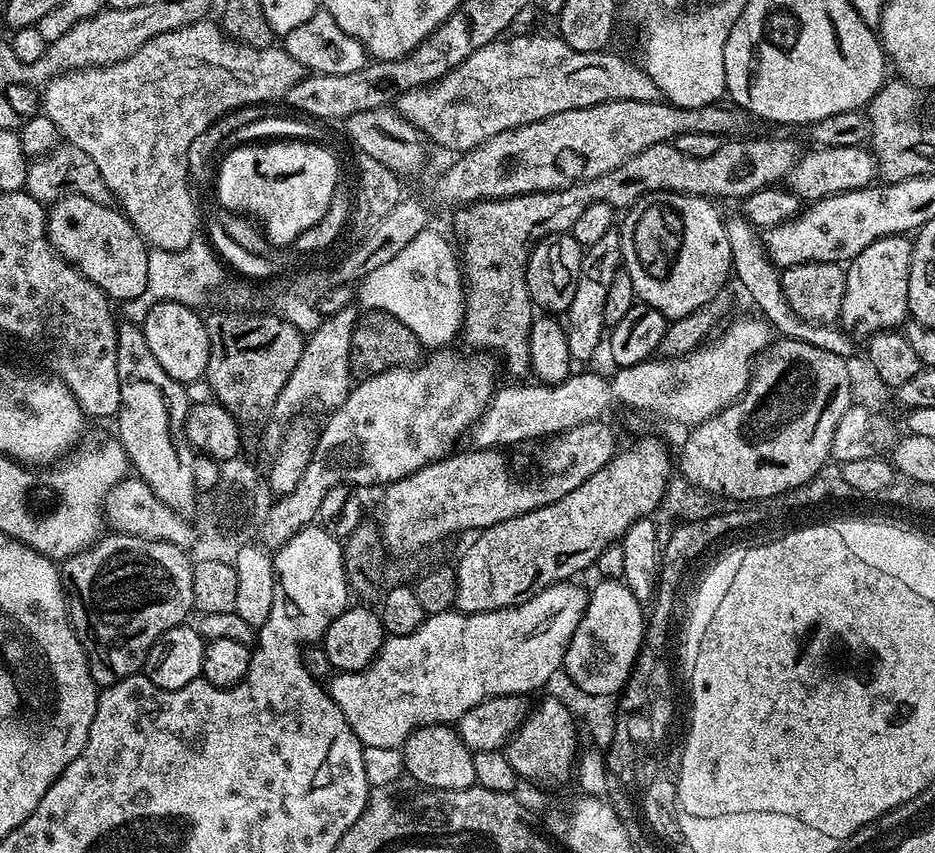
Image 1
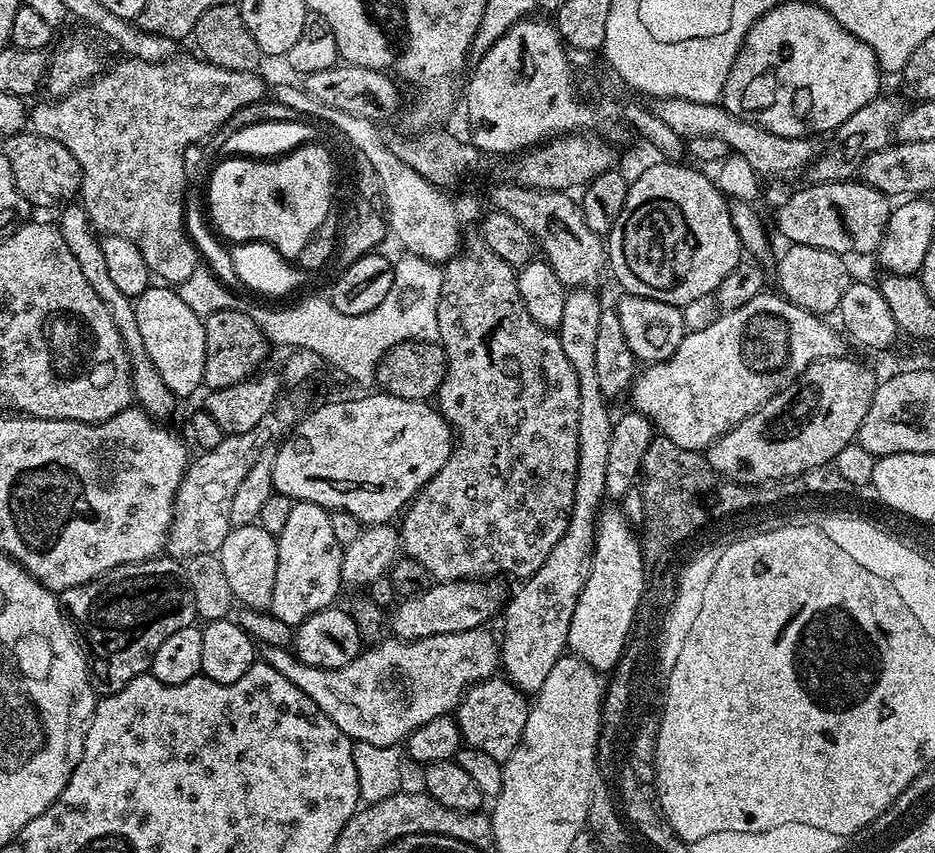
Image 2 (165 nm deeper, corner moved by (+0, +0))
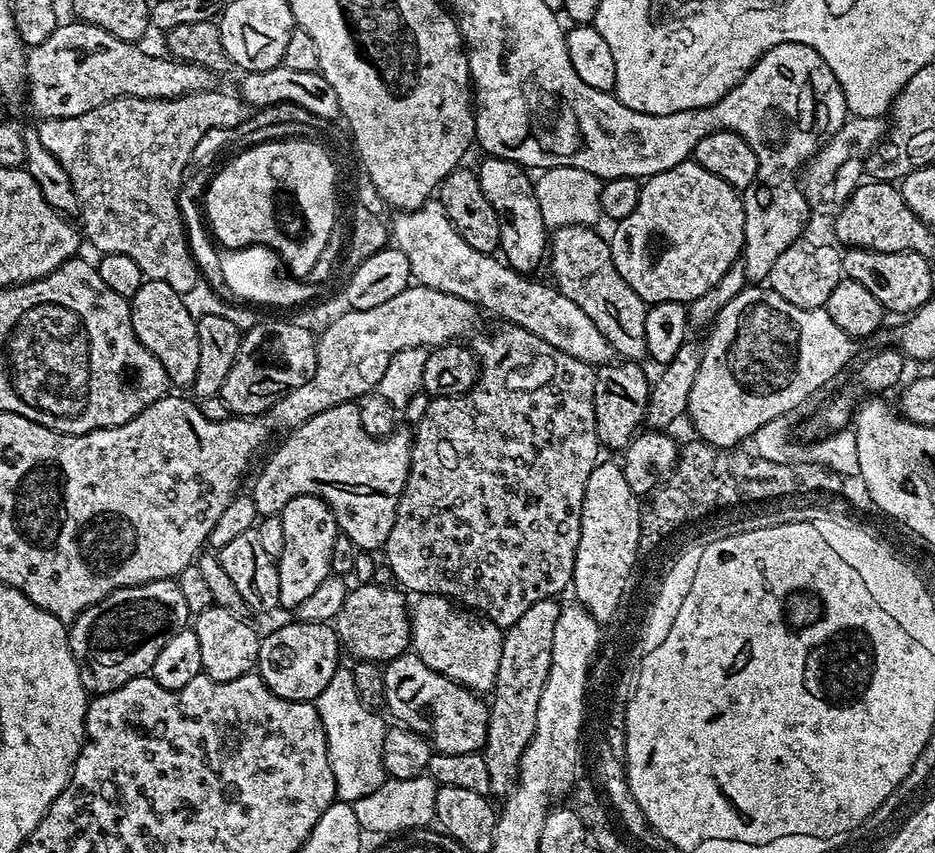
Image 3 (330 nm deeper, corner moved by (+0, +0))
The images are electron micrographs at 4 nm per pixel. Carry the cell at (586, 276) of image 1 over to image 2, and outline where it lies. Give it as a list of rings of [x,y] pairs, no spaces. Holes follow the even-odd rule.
[[[578,288],[568,292],[566,307],[562,309],[562,322],[558,335],[562,351],[578,374],[580,405],[578,406],[578,474],[574,484],[574,506],[566,534],[558,538],[558,546],[550,550],[546,562],[538,566],[533,576],[527,577],[516,593],[502,609],[504,640],[499,641],[500,664],[506,679],[525,694],[542,690],[542,682],[550,675],[554,662],[565,655],[570,634],[570,618],[574,618],[574,606],[586,586],[586,578],[592,565],[592,551],[596,545],[596,521],[600,519],[606,500],[606,465],[610,455],[610,434],[614,416],[608,413],[609,401],[598,386],[598,374],[594,370],[598,318],[602,303],[595,291]]]

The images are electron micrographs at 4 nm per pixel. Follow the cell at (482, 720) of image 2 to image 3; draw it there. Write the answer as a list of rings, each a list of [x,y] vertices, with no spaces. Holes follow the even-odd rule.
[[[411,650],[385,663],[382,675],[386,712],[399,727],[430,738],[433,749],[442,754],[470,754],[483,749],[488,734],[488,704],[483,695],[430,670]]]

